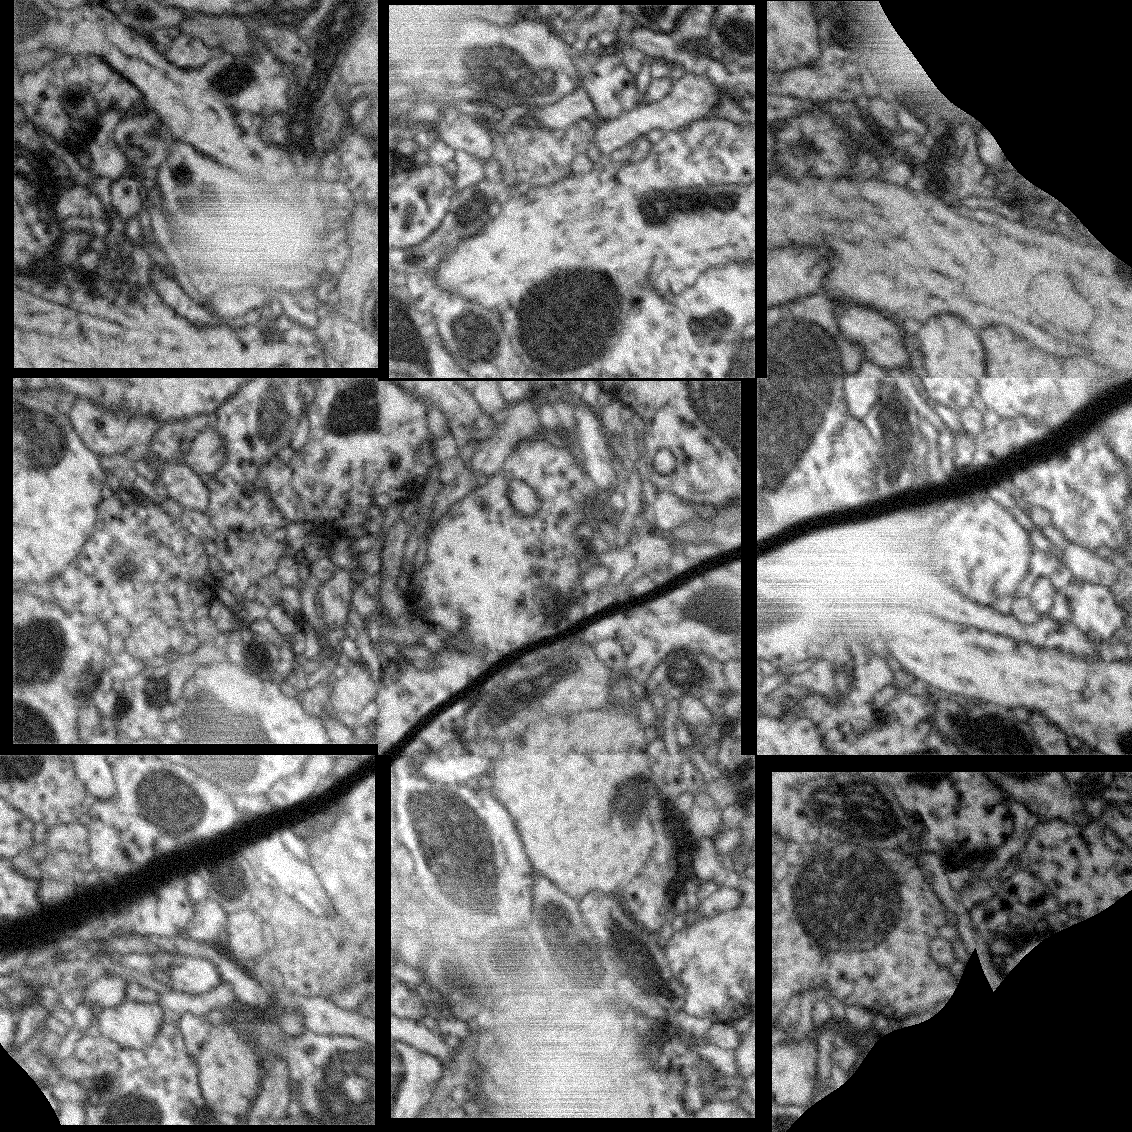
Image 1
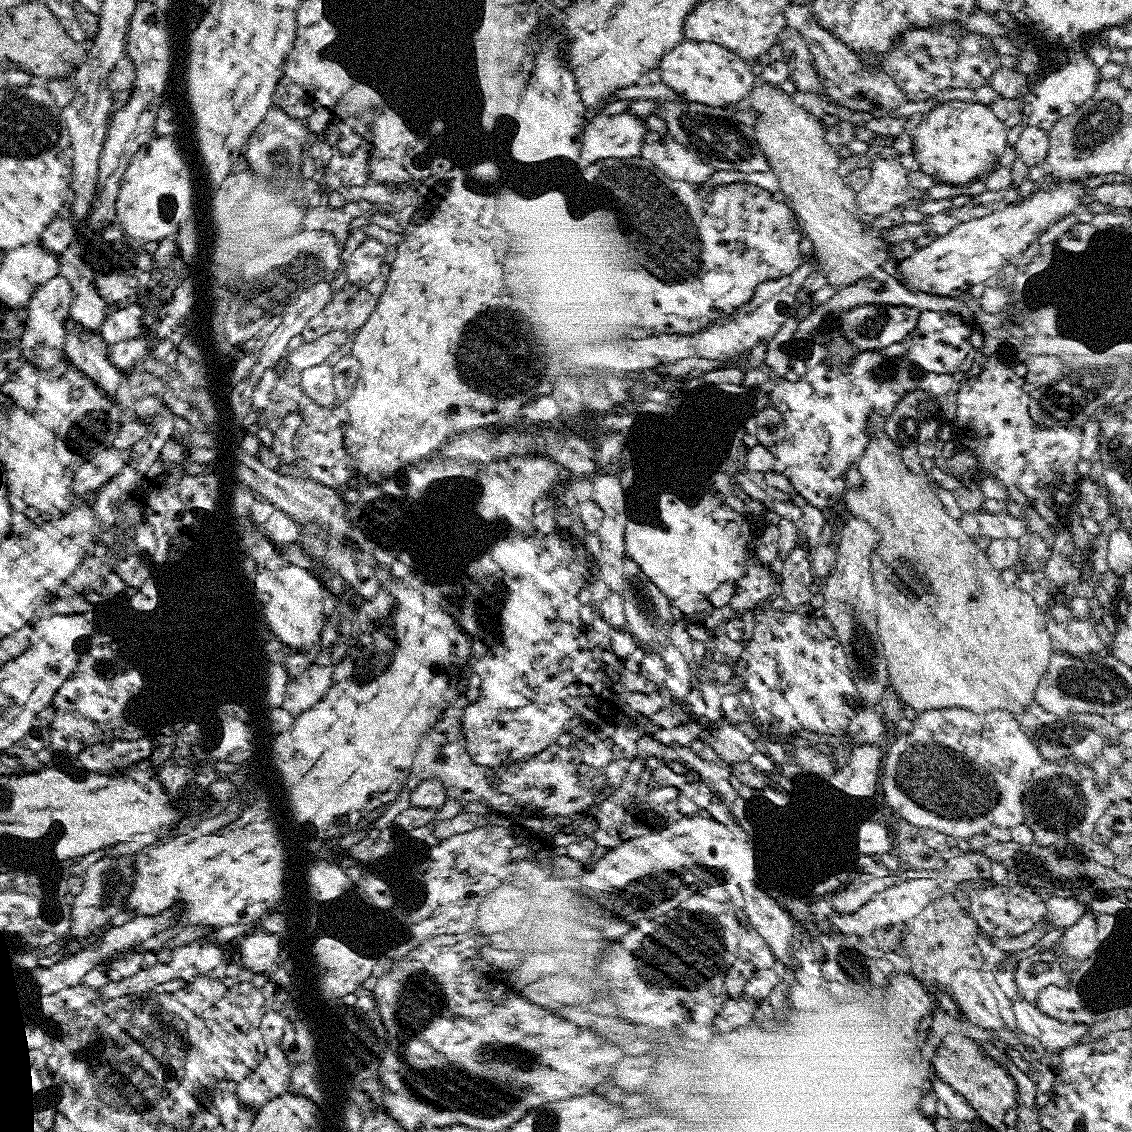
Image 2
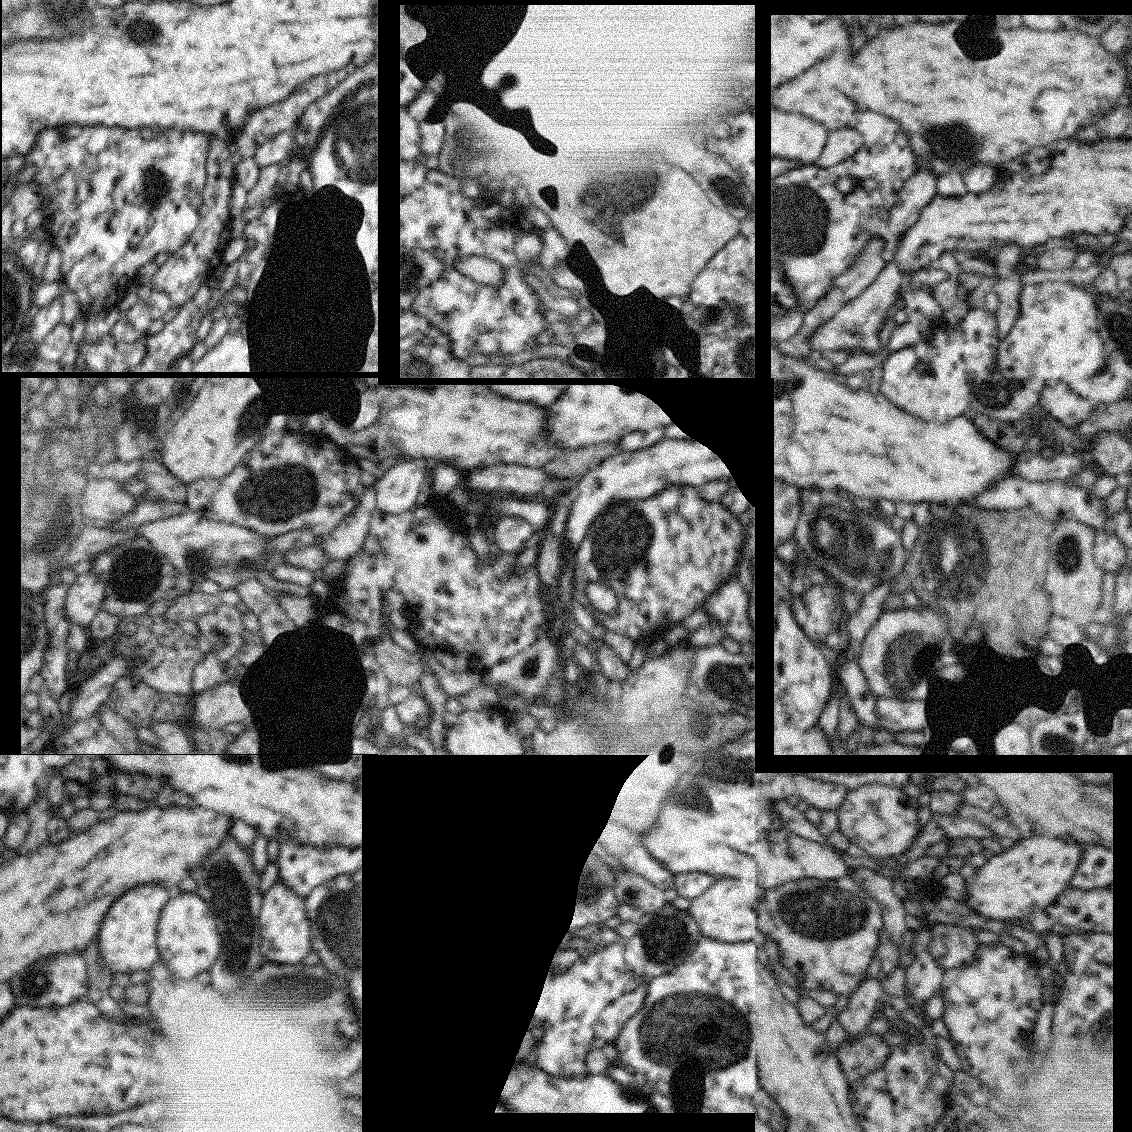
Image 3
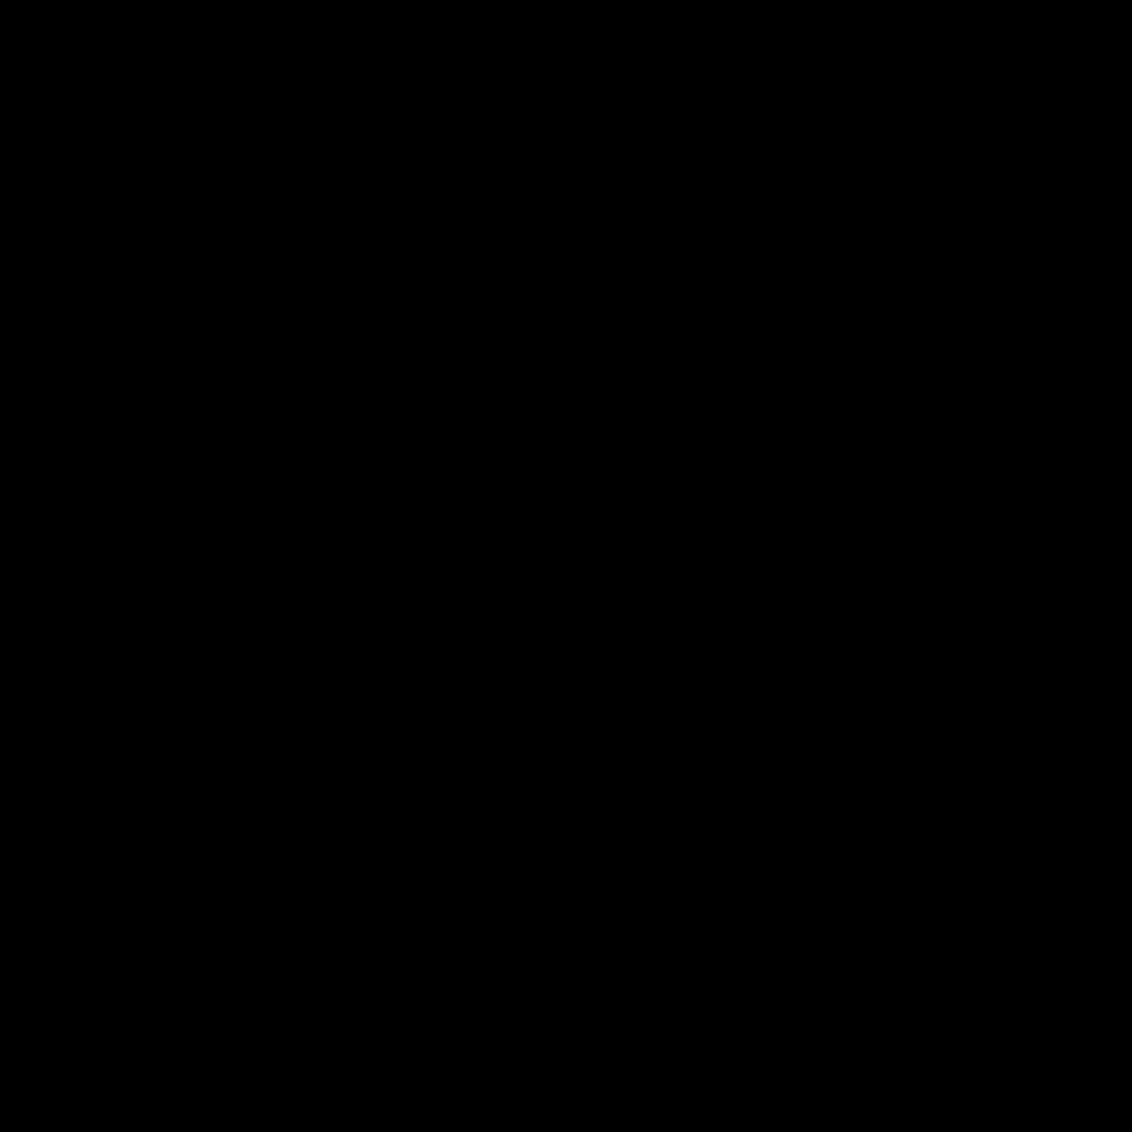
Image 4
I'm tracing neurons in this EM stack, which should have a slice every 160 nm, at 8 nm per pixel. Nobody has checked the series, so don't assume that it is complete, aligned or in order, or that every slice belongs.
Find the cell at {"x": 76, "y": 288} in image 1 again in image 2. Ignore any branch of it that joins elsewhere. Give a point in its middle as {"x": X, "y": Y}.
{"x": 344, "y": 759}

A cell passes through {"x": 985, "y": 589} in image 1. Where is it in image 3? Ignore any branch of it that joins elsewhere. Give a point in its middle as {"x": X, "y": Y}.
{"x": 881, "y": 820}

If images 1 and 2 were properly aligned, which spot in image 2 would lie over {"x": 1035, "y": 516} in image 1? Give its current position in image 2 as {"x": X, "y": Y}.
{"x": 962, "y": 99}

